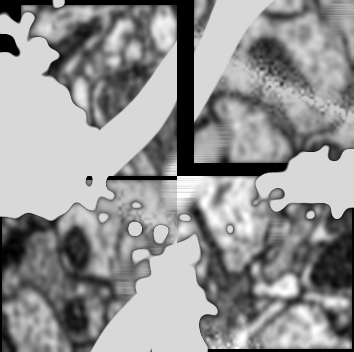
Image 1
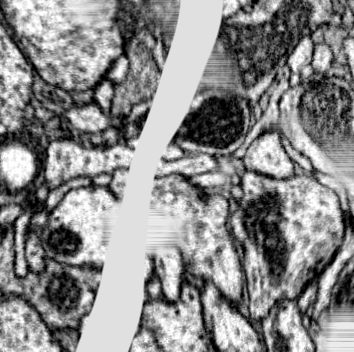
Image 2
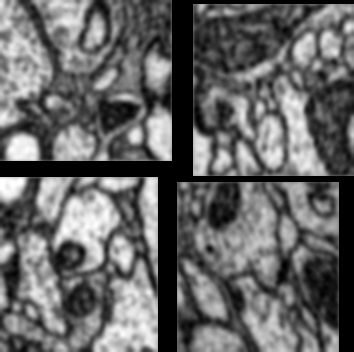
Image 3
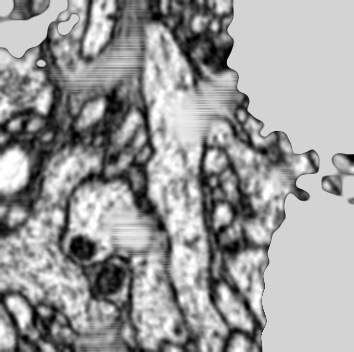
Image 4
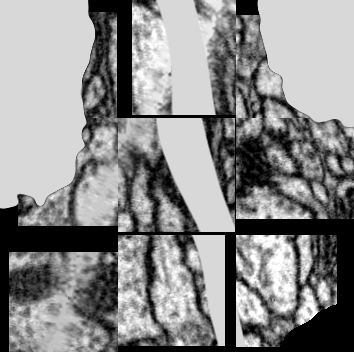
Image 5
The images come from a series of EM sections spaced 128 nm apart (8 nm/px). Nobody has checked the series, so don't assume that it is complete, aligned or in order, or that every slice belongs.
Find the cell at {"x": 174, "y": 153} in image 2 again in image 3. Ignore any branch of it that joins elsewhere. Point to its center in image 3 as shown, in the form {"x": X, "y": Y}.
{"x": 135, "y": 136}

